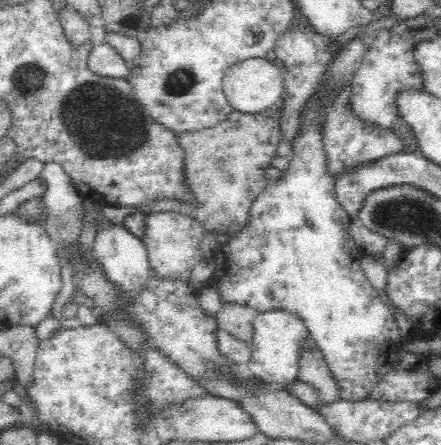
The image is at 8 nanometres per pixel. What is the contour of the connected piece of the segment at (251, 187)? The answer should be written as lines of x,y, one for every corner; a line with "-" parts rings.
233,109
229,116
221,122
215,122
207,128
195,128
176,133
177,145
183,151
182,190
183,197
160,197
145,205
121,206
100,205
99,209
104,220
113,224
124,224
125,219
135,213
163,212
174,210
193,217
202,227
203,235
213,234
217,239
218,247
227,245
239,232
251,226
251,210
257,197
265,192
268,186
267,168
271,167
272,160
279,156
278,146
282,139
280,122
277,118
265,116
262,111
253,114
239,112

